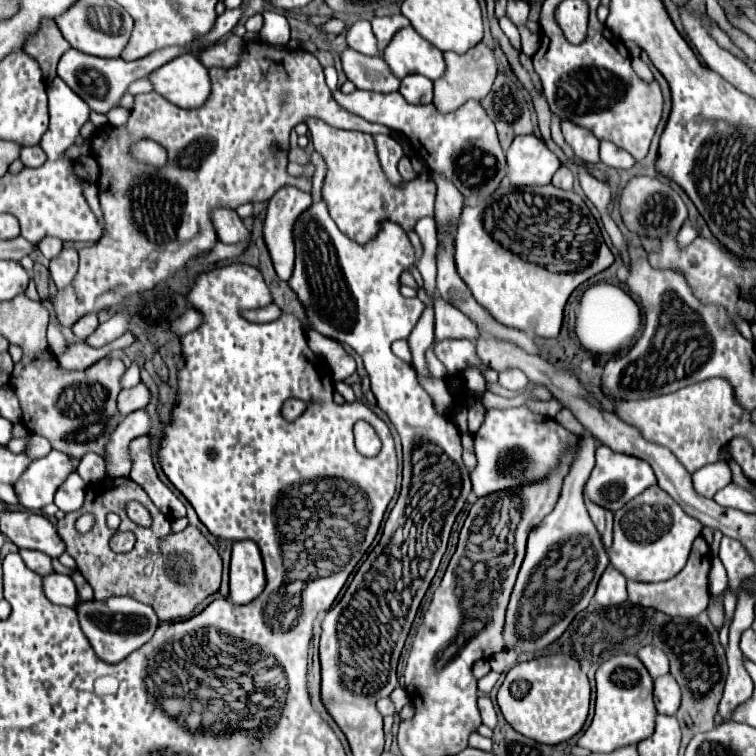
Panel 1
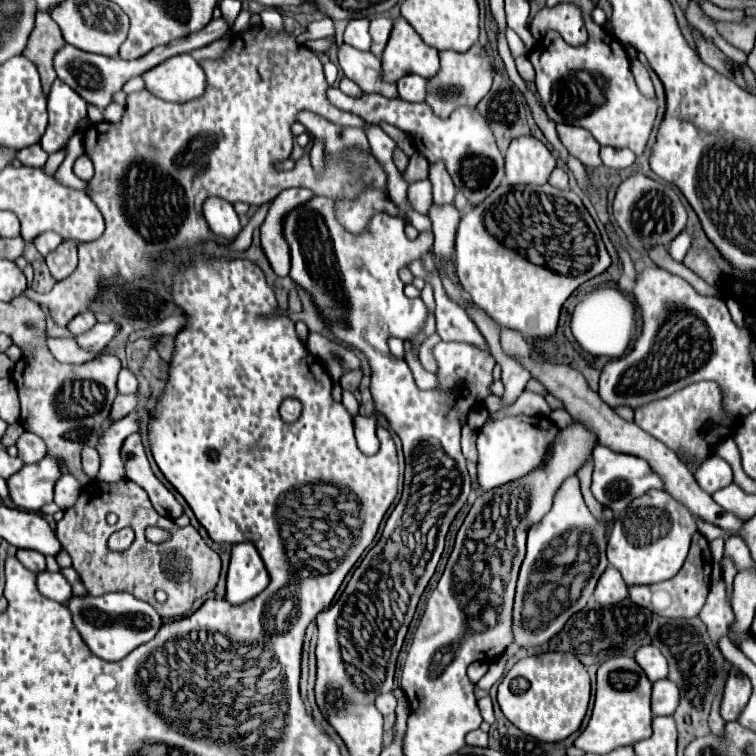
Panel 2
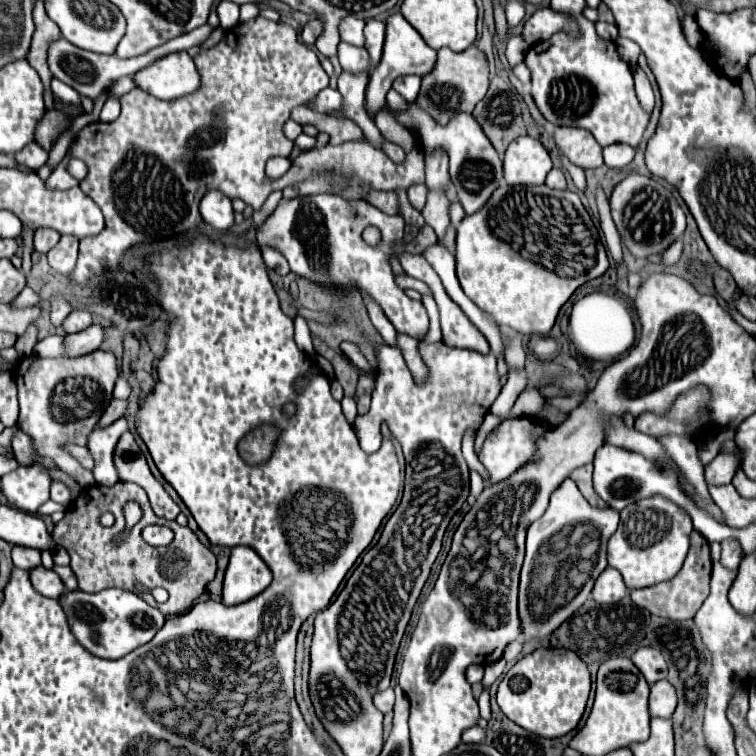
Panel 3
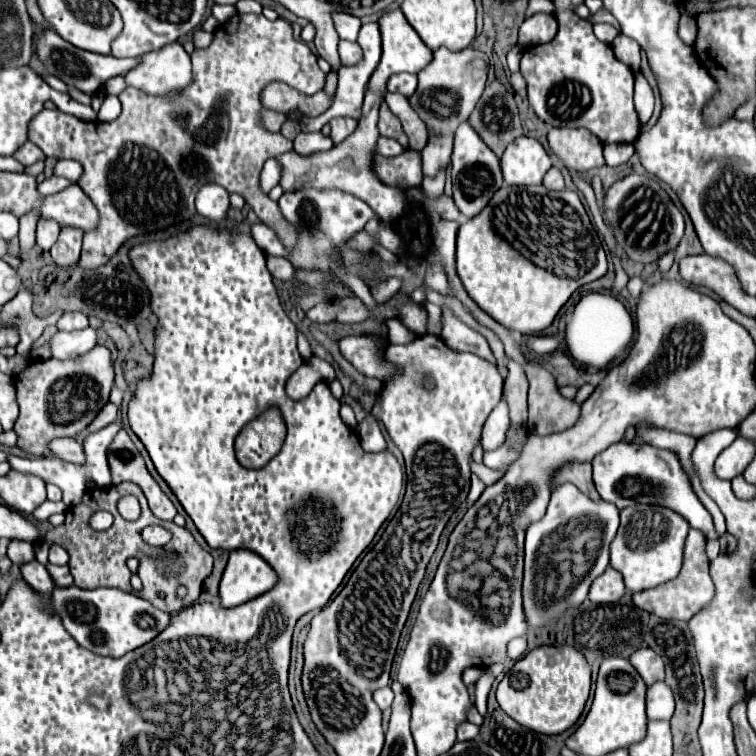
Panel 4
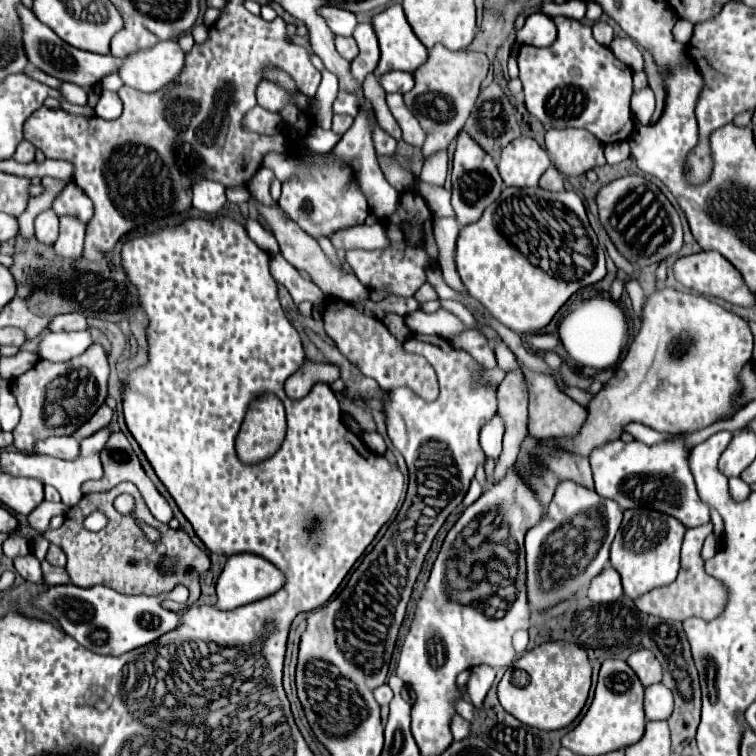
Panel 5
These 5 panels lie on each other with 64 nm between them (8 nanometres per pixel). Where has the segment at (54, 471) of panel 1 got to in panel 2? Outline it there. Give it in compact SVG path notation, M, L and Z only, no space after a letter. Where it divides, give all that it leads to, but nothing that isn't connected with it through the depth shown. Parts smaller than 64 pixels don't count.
M52 456L36 464L28 464L6 480L10 500L28 512L38 512L44 504L52 502L54 482L60 478L60 462Z

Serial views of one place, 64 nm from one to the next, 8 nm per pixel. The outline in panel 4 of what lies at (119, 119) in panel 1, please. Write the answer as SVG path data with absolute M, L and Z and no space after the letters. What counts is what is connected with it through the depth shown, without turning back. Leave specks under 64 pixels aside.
M106 94L104 102L102 102L100 110L98 110L98 120L100 122L112 122L118 116L120 116L120 100L118 100L118 96Z

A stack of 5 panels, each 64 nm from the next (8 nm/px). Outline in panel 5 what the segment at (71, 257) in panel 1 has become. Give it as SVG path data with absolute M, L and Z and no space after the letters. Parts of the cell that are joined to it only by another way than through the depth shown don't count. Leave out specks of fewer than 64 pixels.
M62 216L60 218L60 236L54 244L56 254L78 258L82 254L82 246L84 246L84 230L86 230L86 224L80 224L80 220L76 220L74 216Z

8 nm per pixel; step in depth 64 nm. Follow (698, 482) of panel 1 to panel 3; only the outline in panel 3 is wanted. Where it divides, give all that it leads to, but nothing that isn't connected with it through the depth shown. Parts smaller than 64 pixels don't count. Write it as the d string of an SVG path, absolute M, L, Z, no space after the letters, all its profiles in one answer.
M738 448L738 456L720 452L704 470L706 474L706 482L708 484L728 484L732 482L736 468L740 468L742 464L742 450Z

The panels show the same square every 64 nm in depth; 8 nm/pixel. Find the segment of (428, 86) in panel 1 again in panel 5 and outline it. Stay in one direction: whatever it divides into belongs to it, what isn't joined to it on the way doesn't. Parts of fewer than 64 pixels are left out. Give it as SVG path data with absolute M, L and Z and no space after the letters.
M394 70L394 72L386 72L384 76L380 76L380 84L386 92L408 92L412 86L414 86L414 78L412 74L408 72L400 72L400 70Z

